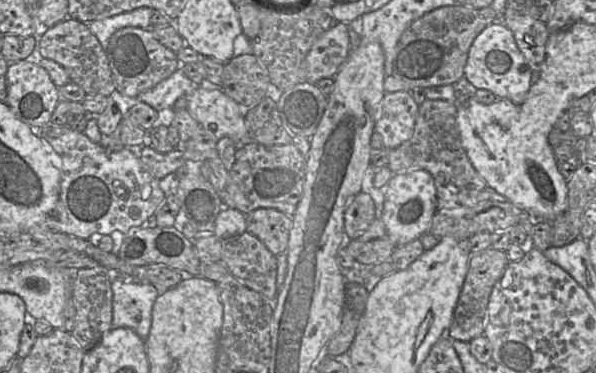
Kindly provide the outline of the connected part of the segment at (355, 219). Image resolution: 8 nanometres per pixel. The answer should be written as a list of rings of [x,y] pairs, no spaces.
[[[360,190],[344,212],[345,239],[358,237],[376,218],[377,211],[373,198],[366,191]]]

